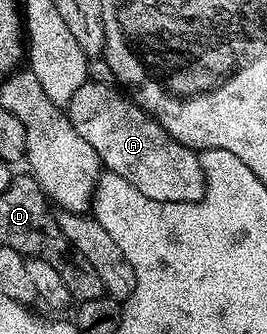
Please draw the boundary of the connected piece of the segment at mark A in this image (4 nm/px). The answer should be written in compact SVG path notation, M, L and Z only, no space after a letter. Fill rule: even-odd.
M95 80L84 82L66 107L72 129L98 152L103 169L134 184L134 188L150 201L196 202L204 199L205 176L199 153L173 140L131 97L112 86Z

